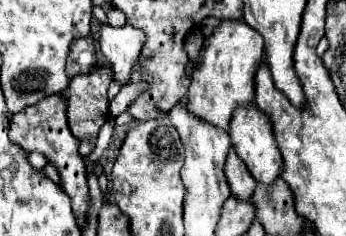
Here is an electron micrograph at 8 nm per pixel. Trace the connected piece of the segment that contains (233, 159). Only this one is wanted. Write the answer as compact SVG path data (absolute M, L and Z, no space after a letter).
M230 149L228 159L226 159L226 177L228 177L234 197L240 197L244 201L252 197L256 189L256 179L248 173L248 167L244 165L244 161L240 161L234 149Z

